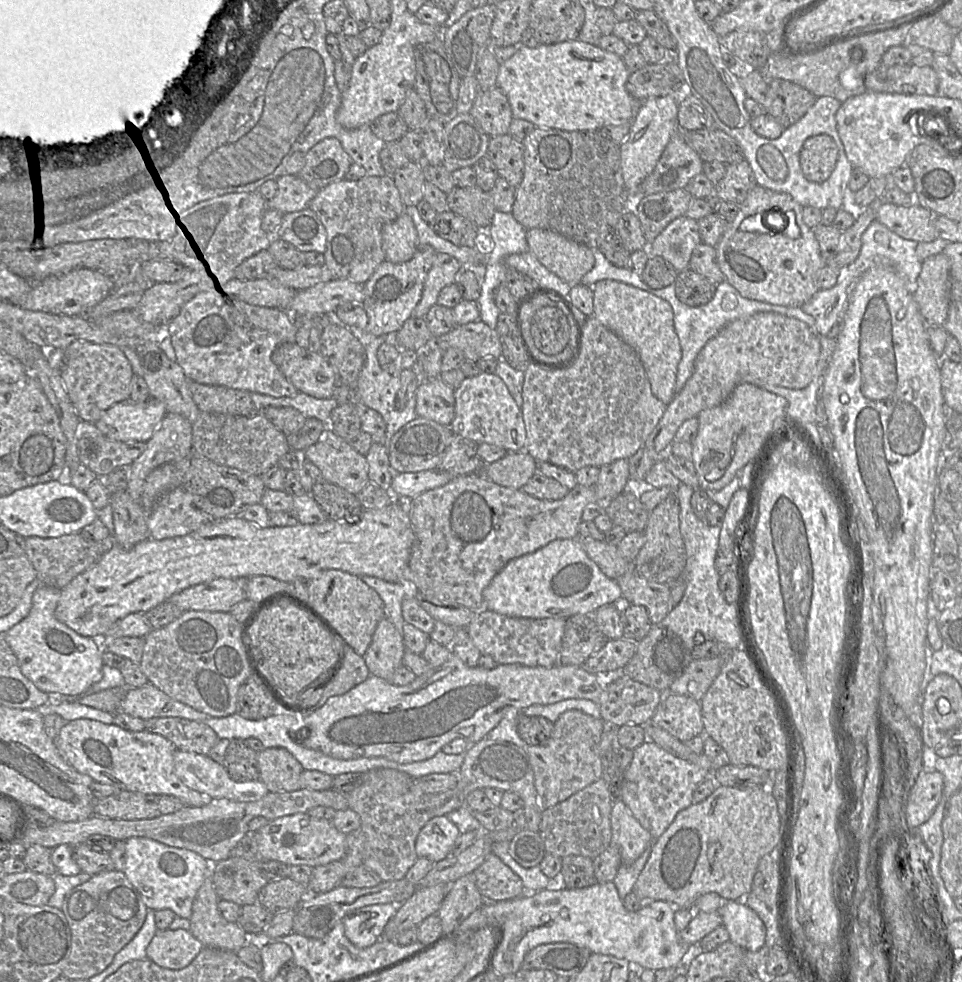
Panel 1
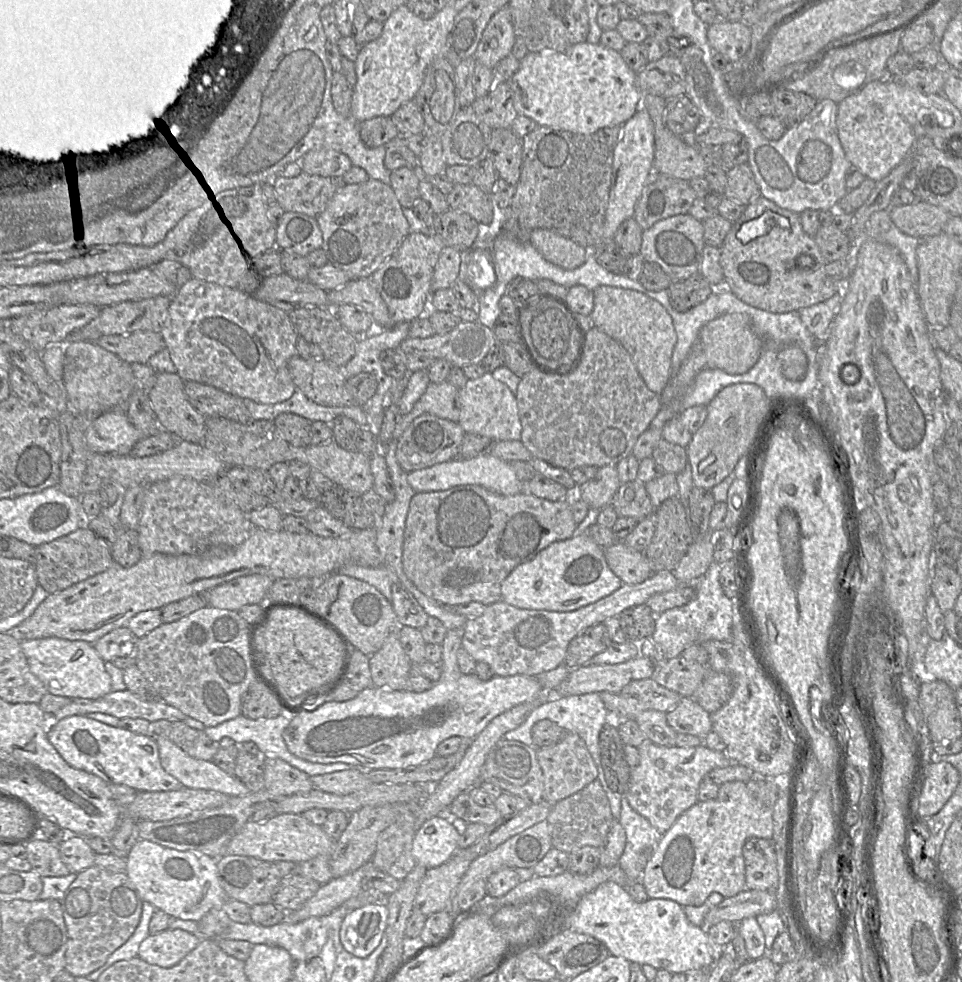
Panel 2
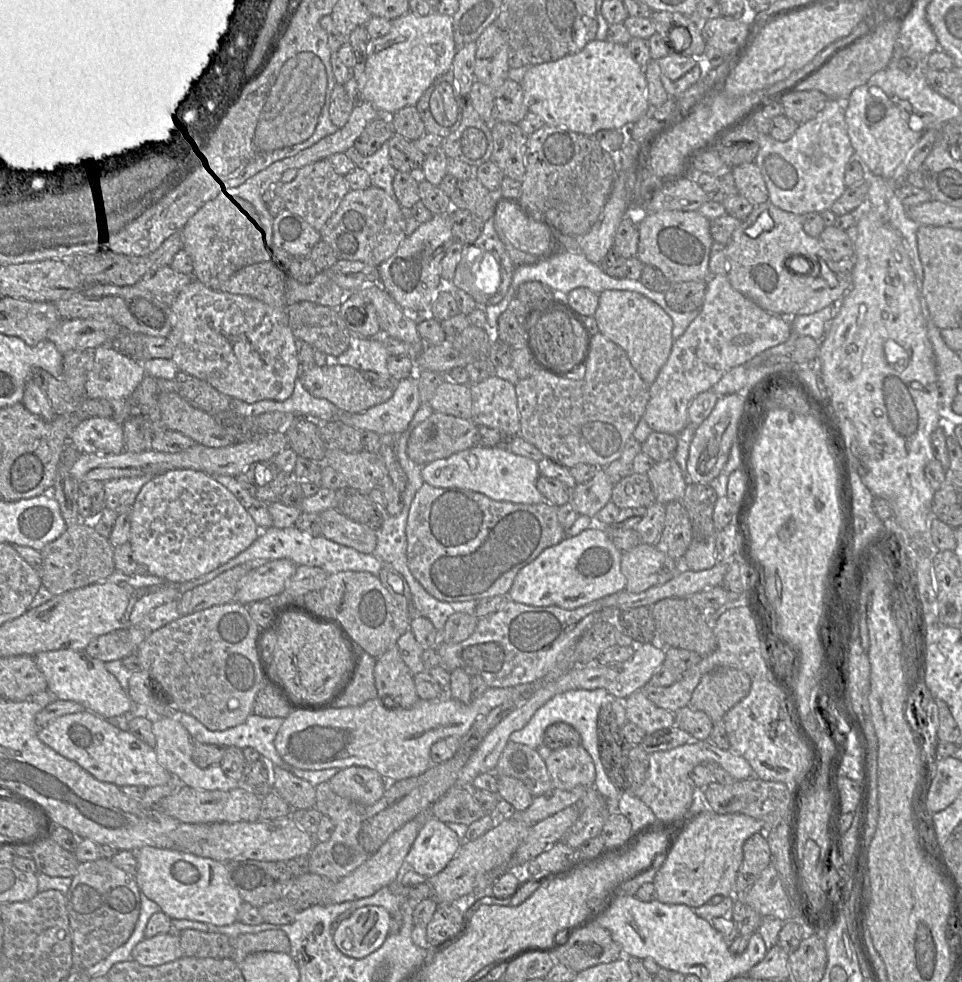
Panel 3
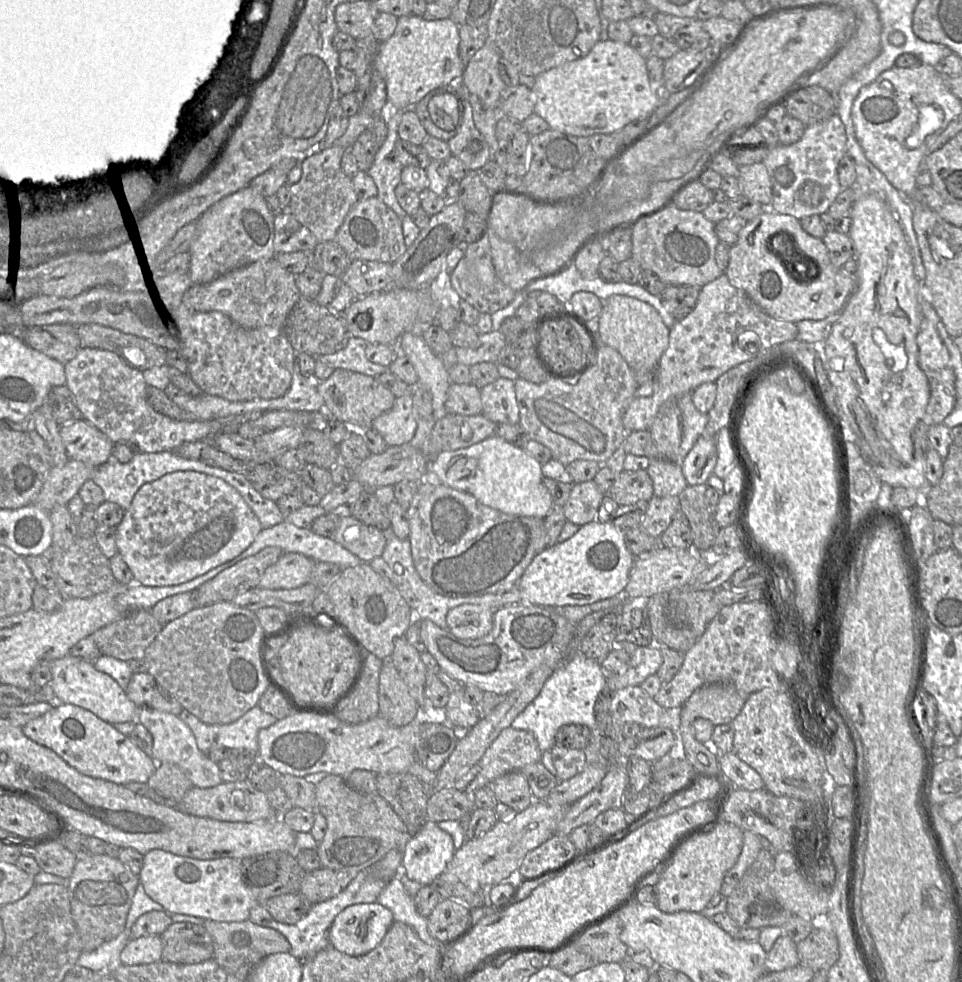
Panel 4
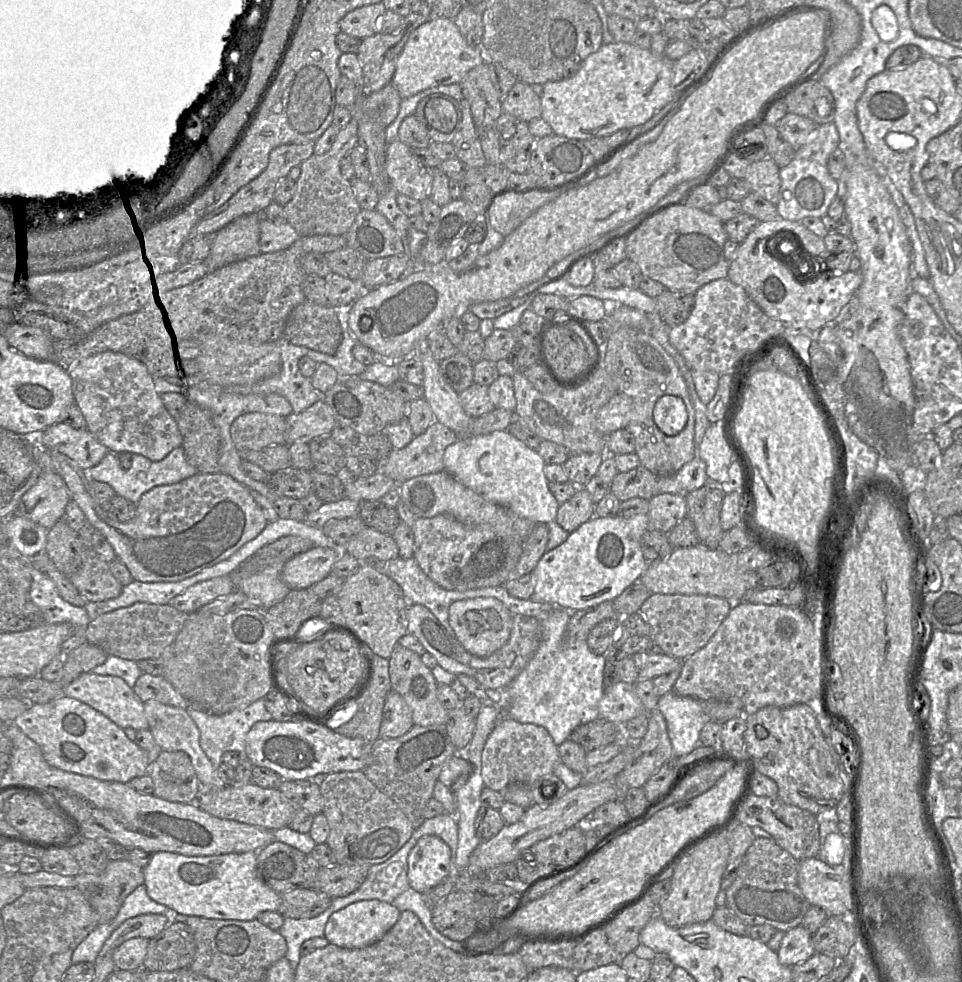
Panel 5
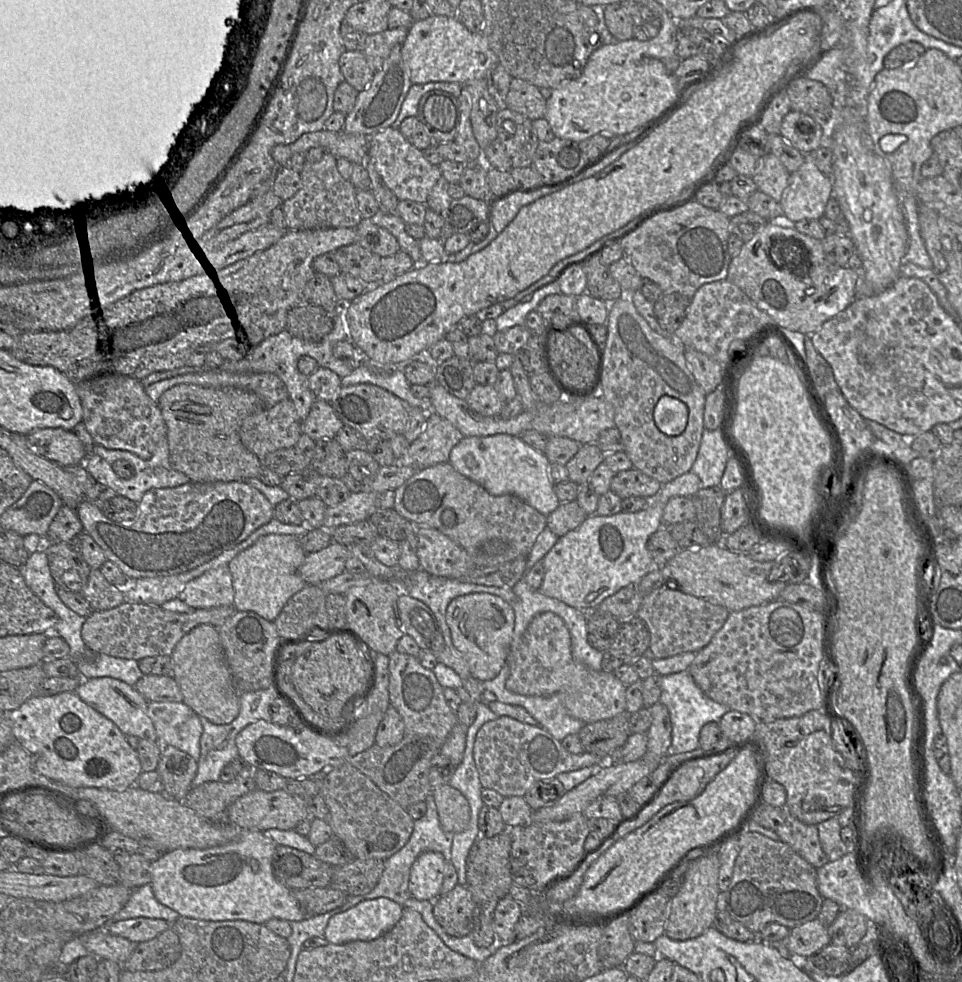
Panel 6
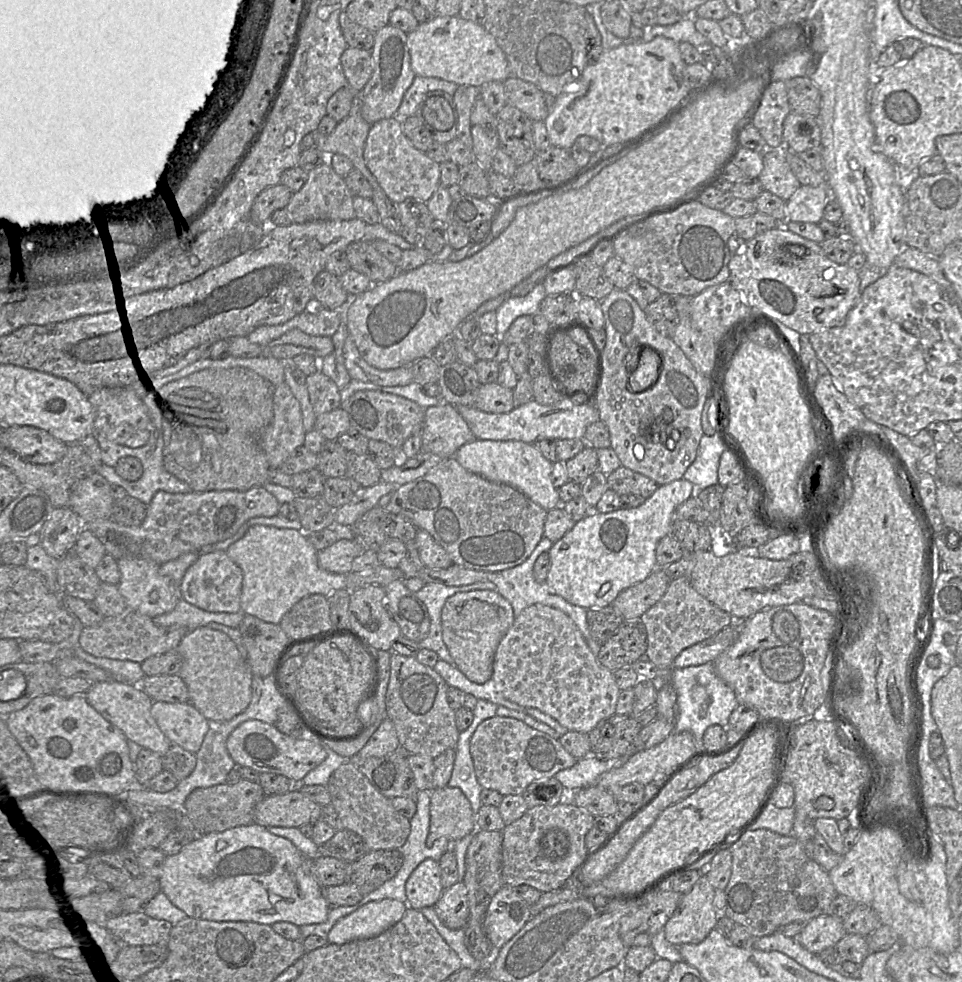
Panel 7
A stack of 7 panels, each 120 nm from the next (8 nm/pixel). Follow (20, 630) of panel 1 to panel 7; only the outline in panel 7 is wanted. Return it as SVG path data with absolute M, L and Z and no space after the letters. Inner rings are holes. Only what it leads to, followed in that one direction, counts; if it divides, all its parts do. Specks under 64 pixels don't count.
M116 681L92 683L85 693L88 703L107 721L119 728L128 740L142 748L163 756L171 746L171 742L158 727L151 715L152 699L139 687Z

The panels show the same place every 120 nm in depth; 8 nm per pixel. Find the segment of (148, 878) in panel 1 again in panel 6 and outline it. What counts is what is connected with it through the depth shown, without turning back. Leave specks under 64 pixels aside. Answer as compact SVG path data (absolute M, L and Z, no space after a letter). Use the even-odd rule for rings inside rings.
M241 830L240 836L224 845L205 849L178 848L164 853L151 864L151 886L155 898L163 905L175 910L180 916L211 920L245 920L265 924L276 918L289 922L301 921L307 916L297 902L294 891L274 876L272 859L277 844L259 830Z

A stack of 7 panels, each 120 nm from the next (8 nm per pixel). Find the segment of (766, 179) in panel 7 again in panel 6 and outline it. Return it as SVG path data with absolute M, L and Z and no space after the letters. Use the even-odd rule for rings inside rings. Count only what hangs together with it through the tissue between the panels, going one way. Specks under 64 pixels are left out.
M771 152L757 158L752 179L757 189L779 202L788 185L789 173L781 161Z

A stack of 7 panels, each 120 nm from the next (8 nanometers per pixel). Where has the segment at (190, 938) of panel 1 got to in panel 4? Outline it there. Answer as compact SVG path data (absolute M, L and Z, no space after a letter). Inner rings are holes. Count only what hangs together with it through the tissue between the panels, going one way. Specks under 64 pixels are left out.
M144 936L129 940L121 951L120 960L123 965L140 965L158 962L162 957L160 936Z

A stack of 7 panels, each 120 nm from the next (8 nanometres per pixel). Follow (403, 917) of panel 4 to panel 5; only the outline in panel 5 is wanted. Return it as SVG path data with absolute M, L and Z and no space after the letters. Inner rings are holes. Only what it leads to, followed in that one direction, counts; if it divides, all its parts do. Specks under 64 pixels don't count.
M408 888L394 899L391 904L400 912L409 910L415 913L430 935L444 946L456 952L462 951L462 944L460 941L454 941L447 938L435 928L432 922L432 908L423 901L423 896L419 892L412 888Z

